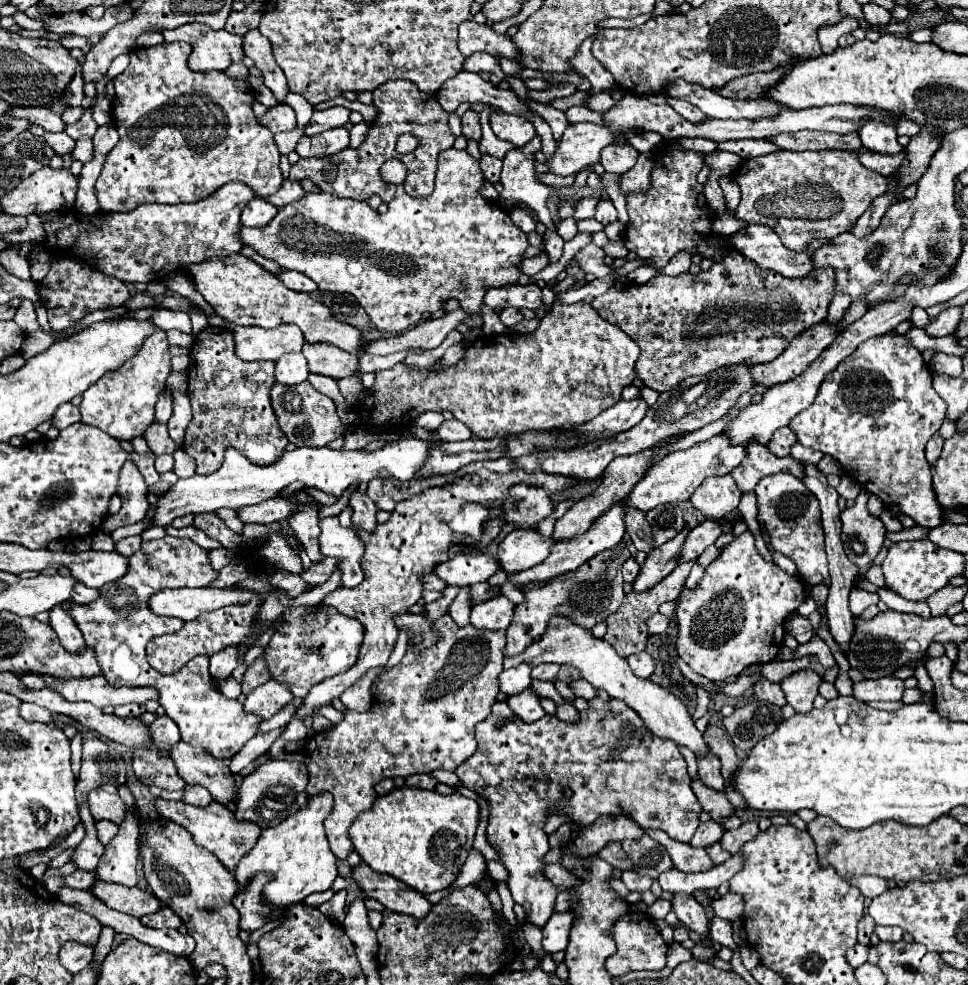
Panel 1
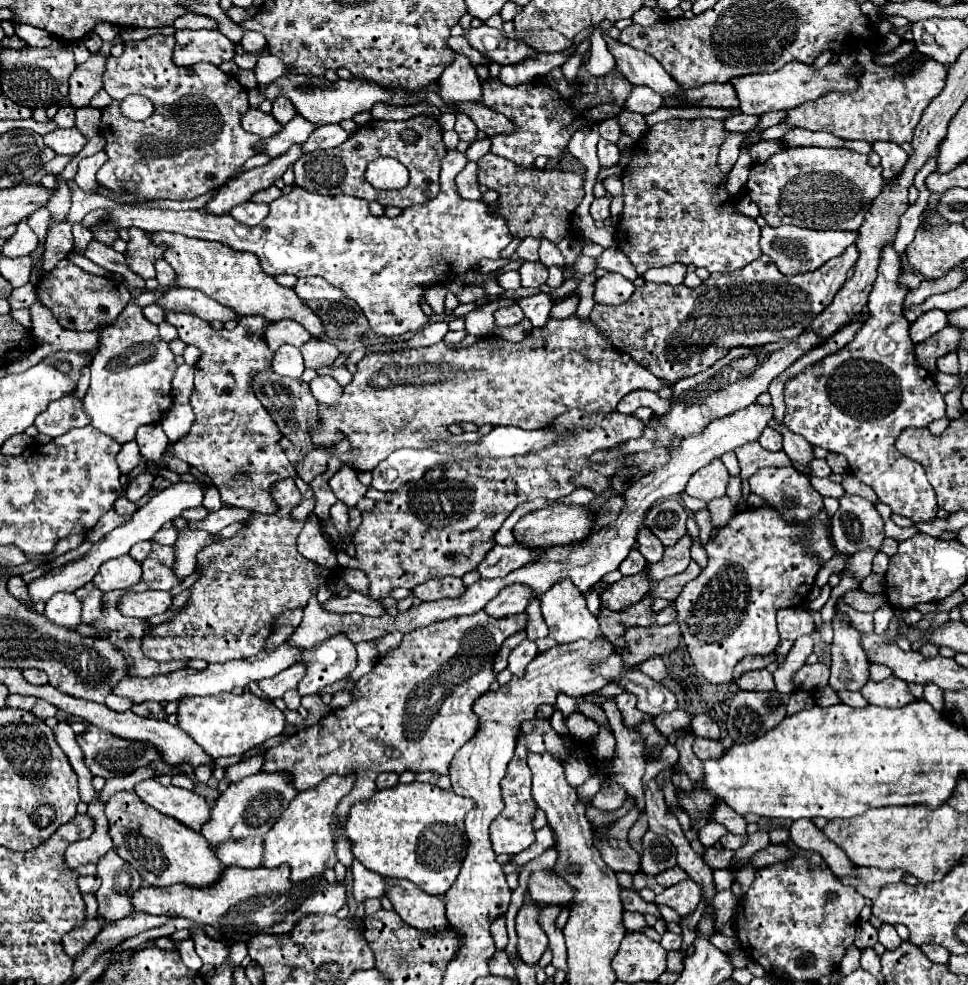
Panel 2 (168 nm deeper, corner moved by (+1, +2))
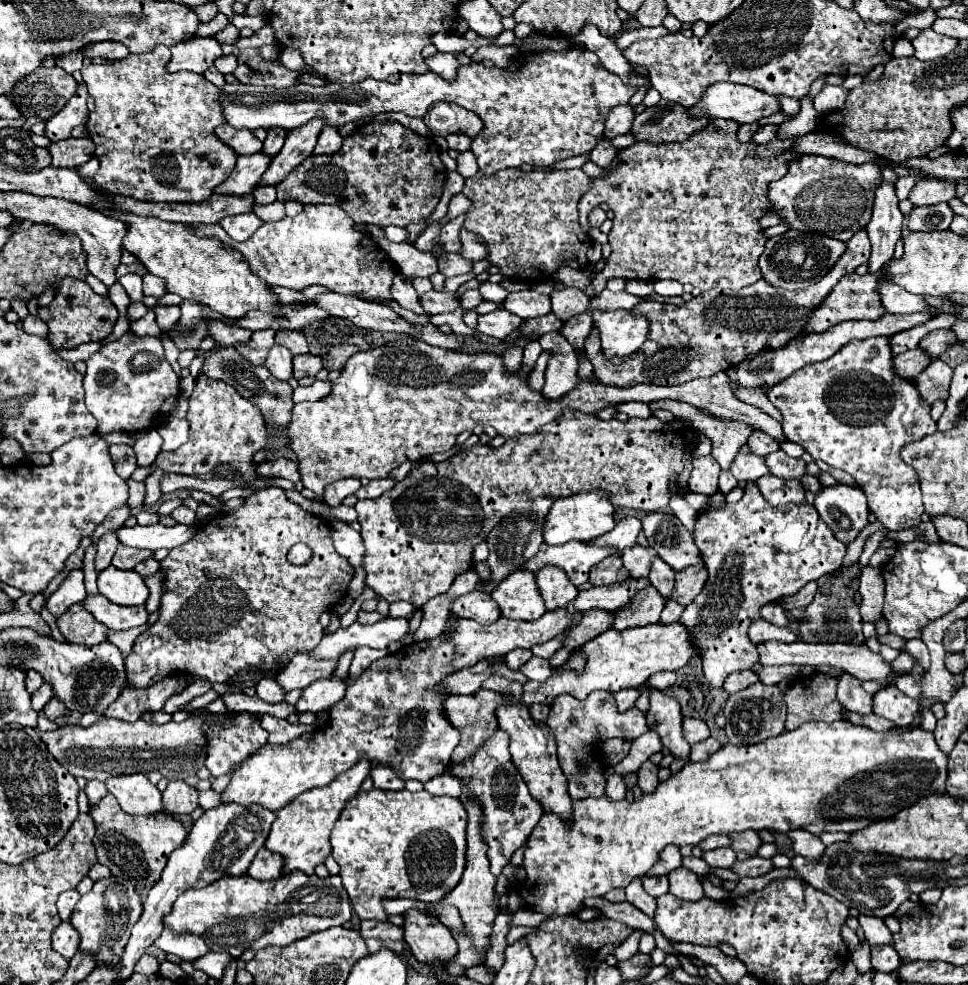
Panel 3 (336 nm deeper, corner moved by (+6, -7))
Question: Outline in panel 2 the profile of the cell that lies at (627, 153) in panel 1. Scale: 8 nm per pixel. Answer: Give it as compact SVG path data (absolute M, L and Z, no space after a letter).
M600 138L598 142L598 158L600 158L600 166L614 166L620 160L620 150L616 144Z

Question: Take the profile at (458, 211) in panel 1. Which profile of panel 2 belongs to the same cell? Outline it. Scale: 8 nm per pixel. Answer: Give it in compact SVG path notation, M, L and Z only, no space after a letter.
M450 150L442 160L438 196L406 208L394 220L372 216L368 202L360 198L344 194L320 196L296 186L290 194L274 200L266 220L254 228L240 224L230 214L214 216L204 210L174 212L166 208L118 206L90 230L94 240L106 246L118 240L120 228L178 232L184 236L218 240L240 252L252 252L260 258L264 272L270 276L322 276L360 306L376 334L394 338L408 332L414 334L430 320L420 308L420 296L428 286L438 282L438 276L466 272L480 258L498 260L500 252L512 242L508 228L504 228L504 220L488 216L486 204L462 200L458 196L454 178L464 166L466 156L458 150Z

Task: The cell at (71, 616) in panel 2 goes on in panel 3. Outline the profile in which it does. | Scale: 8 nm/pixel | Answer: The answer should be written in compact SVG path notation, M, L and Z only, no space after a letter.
M73 571L61 583L61 587L47 599L47 609L53 617L61 617L73 603L87 597L83 587L83 571Z

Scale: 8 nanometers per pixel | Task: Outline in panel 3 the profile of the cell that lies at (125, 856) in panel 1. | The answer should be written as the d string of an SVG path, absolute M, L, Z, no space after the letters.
M113 875L99 879L95 887L81 897L71 917L71 923L81 935L79 949L87 953L89 951L99 953L99 959L97 959L99 963L117 963L117 957L119 953L123 953L123 945L131 935L131 927L139 921L143 913L141 895L137 891L113 891L115 883L117 879Z

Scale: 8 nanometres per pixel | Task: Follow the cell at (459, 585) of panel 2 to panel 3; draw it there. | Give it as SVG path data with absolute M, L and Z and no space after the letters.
M475 589L467 595L457 597L451 603L451 613L459 615L459 617L467 617L467 619L475 619L481 625L489 625L495 623L501 617L499 607L495 605L495 601L491 599L489 593L483 593L481 589Z

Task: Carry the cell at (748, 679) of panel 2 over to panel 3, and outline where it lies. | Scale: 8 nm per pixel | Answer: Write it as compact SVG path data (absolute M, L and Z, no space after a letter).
M737 671L737 673L731 673L723 685L723 689L733 695L733 693L739 693L743 689L747 689L749 685L755 685L759 683L759 677L753 673L753 671Z

